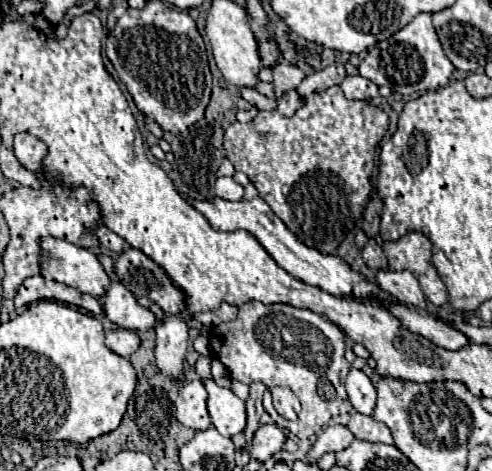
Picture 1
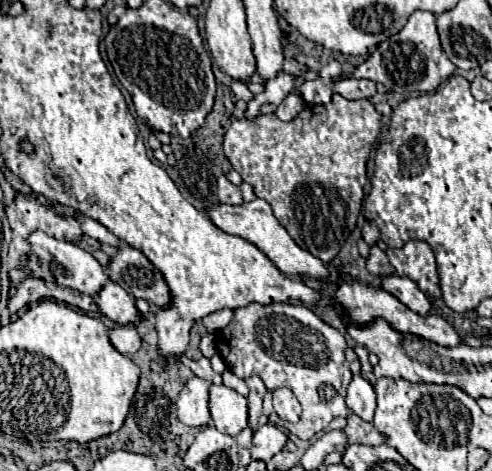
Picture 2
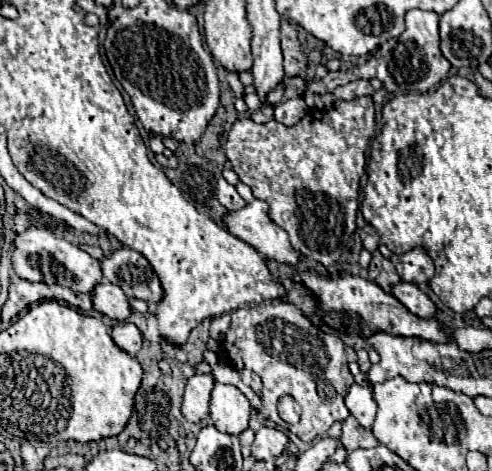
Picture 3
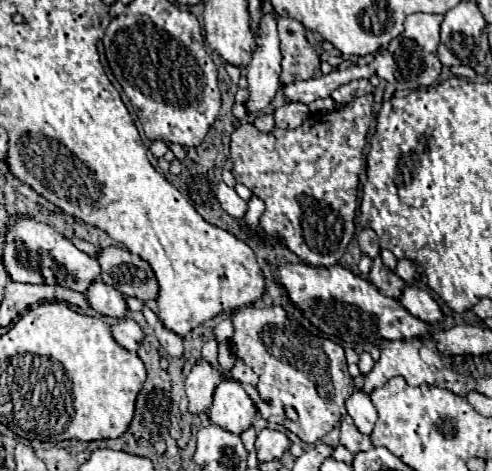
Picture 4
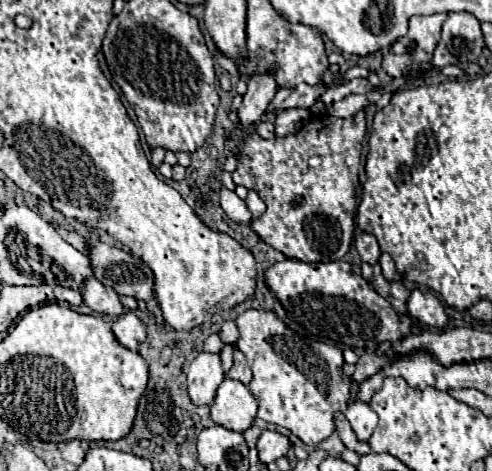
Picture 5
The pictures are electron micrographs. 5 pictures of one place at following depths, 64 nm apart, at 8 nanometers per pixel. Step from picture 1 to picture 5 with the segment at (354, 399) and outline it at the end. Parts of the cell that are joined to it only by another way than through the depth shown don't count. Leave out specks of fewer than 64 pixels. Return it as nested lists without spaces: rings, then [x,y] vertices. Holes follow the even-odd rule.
[[[354,400],[348,404],[346,418],[352,424],[352,430],[356,432],[358,440],[368,440],[376,428],[376,424],[378,424],[376,412],[362,400]]]

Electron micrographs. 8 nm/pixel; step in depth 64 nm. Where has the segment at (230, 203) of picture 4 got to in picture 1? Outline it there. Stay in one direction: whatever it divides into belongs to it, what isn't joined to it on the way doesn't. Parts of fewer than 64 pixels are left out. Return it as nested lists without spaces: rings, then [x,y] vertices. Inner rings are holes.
[[[226,176],[216,180],[214,190],[216,190],[216,196],[224,200],[242,200],[242,194],[244,194],[244,188],[234,178],[226,178]]]

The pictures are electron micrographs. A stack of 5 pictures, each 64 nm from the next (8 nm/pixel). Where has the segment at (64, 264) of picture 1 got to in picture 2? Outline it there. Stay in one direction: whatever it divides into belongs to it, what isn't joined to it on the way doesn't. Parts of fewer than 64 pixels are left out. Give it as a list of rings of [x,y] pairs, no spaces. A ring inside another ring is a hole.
[[[40,230],[30,234],[30,244],[34,248],[32,256],[28,256],[28,264],[26,268],[32,270],[34,278],[44,278],[44,280],[54,280],[60,286],[68,286],[74,288],[82,294],[88,296],[96,296],[104,284],[110,282],[108,274],[104,272],[104,268],[100,266],[100,262],[86,250],[82,250],[80,246],[72,244],[72,242],[64,242],[64,240],[56,240]]]

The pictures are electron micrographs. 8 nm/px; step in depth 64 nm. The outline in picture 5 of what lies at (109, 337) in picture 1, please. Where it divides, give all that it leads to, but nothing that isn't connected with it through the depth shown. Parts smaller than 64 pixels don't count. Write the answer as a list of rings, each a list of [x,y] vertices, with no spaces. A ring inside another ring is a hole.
[[[124,312],[112,324],[112,332],[116,340],[128,350],[138,350],[138,346],[146,340],[146,326],[138,320],[134,312]]]

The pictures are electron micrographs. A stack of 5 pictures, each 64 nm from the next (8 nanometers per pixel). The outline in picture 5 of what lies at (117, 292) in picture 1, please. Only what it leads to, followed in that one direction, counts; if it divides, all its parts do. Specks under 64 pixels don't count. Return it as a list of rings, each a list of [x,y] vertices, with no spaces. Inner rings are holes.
[[[94,276],[86,280],[86,288],[82,290],[82,298],[98,314],[120,316],[124,312],[120,296],[112,288],[108,288],[102,282],[98,282]]]

